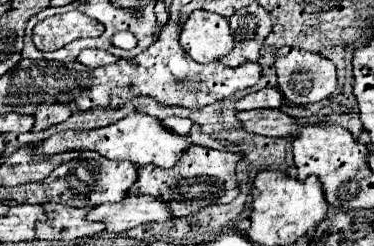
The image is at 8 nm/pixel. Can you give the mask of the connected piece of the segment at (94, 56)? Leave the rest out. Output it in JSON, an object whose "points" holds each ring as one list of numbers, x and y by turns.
{"points":[[84,49,80,55,78,55,78,61,82,65,88,65,92,69,96,67,102,67,102,65,110,65,110,63,116,63,118,57,104,51,104,49]]}

